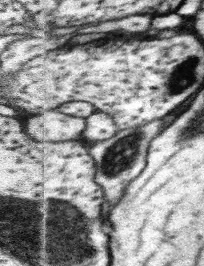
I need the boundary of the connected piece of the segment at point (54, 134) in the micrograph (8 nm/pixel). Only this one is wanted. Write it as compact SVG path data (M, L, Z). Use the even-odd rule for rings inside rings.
M58 109L41 111L22 118L29 138L37 142L65 142L81 140L87 127L86 118L71 116Z

